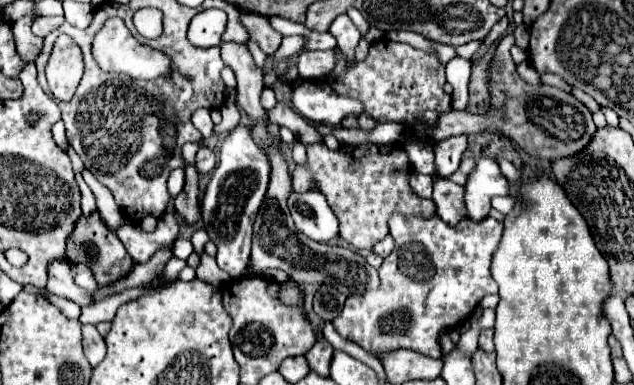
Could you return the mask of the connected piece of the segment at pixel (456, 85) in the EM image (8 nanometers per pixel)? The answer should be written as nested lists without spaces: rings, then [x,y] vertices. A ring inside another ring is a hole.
[[[455,56],[447,62],[447,82],[453,86],[453,108],[465,110],[467,106],[467,86],[471,76],[471,62],[467,58]]]

